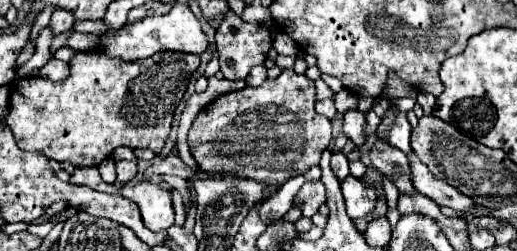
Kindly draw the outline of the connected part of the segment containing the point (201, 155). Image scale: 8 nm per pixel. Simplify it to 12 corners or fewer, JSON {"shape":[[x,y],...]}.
{"shape":[[277,79],[219,95],[189,147],[207,173],[271,187],[331,143],[315,83]]}

